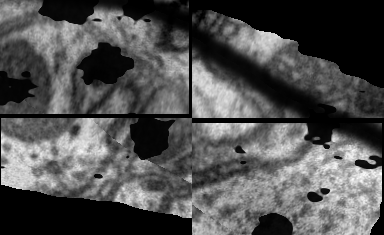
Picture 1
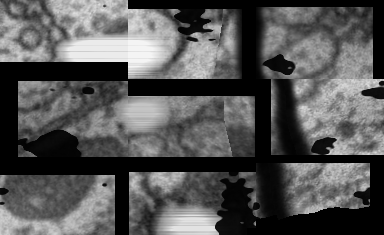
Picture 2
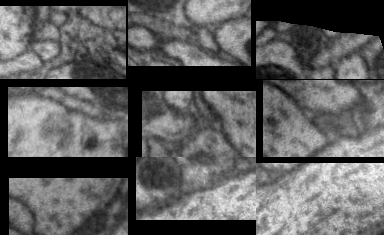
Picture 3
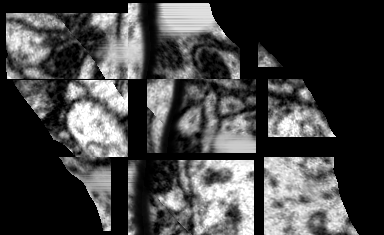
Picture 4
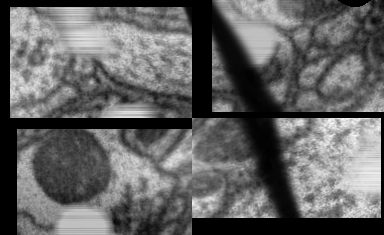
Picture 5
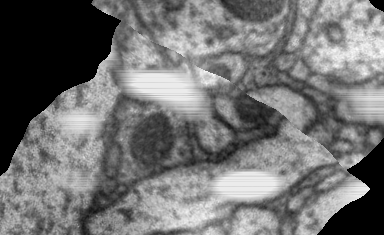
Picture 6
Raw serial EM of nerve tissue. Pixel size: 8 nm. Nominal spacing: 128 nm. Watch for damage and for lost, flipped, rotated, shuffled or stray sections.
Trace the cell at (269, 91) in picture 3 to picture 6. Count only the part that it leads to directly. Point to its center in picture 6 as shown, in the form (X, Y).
(186, 197)

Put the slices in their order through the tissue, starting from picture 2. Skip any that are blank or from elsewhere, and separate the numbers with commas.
2, 1, 5, 6, 4, 3

